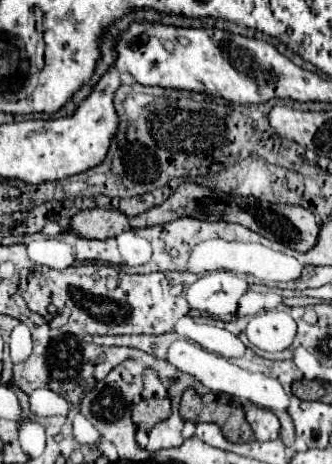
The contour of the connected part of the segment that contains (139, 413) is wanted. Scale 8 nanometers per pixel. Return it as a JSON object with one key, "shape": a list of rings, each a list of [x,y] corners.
{"shape":[[[169,397],[141,399],[137,405],[133,405],[133,423],[145,431],[149,431],[153,425],[167,419],[169,415],[171,415],[171,399]]]}

